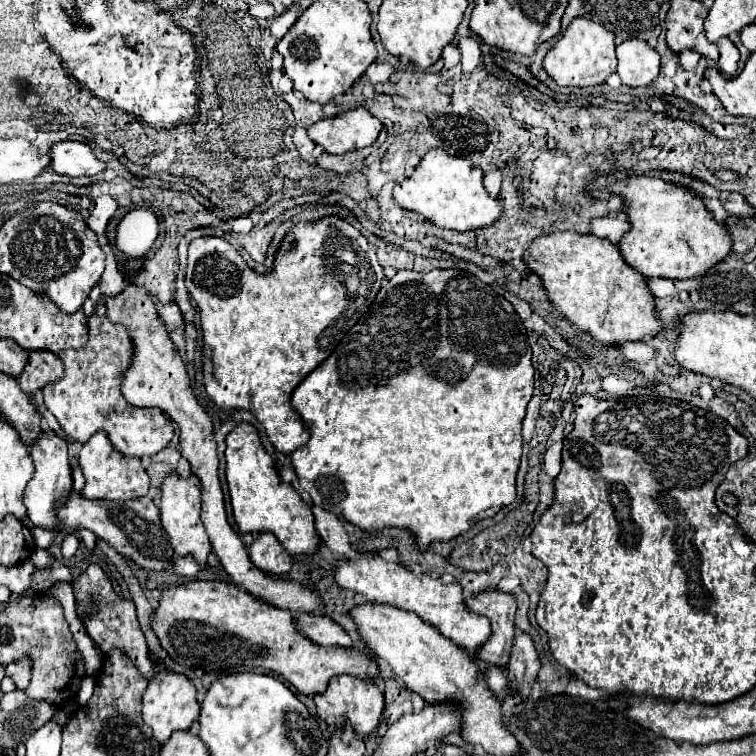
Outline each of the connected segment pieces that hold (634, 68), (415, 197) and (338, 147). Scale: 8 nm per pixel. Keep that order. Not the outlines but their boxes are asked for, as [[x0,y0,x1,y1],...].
[[616,39,660,87],[394,149,504,231],[308,107,382,155]]

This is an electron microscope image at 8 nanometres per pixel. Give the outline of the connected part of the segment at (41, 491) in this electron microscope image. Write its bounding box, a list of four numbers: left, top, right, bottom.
[26,429,72,527]

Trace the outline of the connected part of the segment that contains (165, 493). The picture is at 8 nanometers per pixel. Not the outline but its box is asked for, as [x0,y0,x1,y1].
[160,475,212,565]

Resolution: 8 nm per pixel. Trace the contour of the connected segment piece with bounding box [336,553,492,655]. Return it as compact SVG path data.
M360 553L358 559L354 559L354 561L342 561L336 571L336 583L354 593L362 593L366 597L366 601L388 603L392 607L416 613L422 621L436 625L442 635L446 635L458 647L466 649L472 655L476 655L480 651L480 647L492 635L488 619L468 611L464 597L462 597L462 587L458 583L444 585L438 577L432 577L426 573L414 575L406 567L402 567L398 563L386 563L384 559L380 559L378 555L372 555L372 553Z

